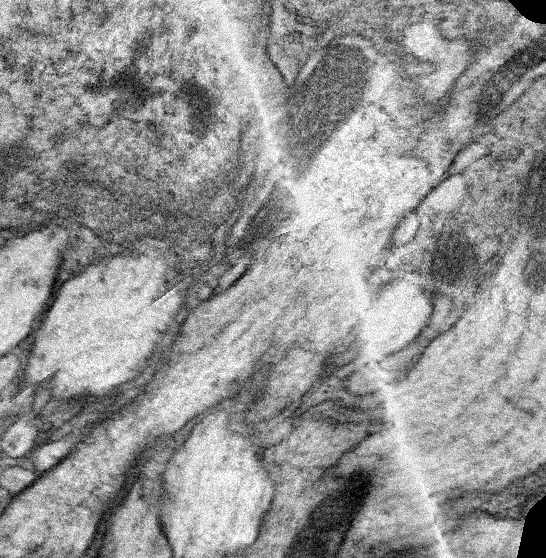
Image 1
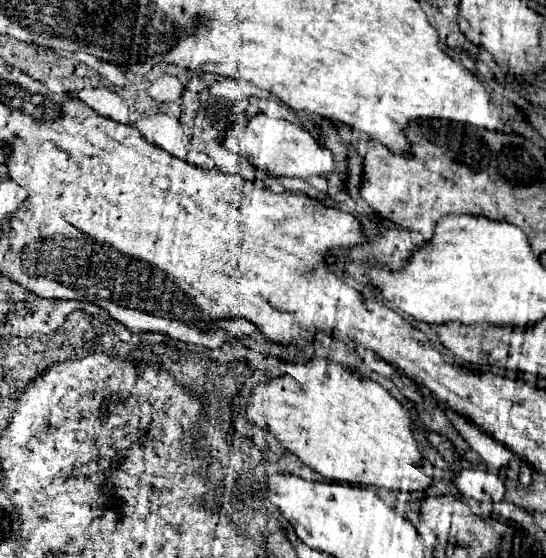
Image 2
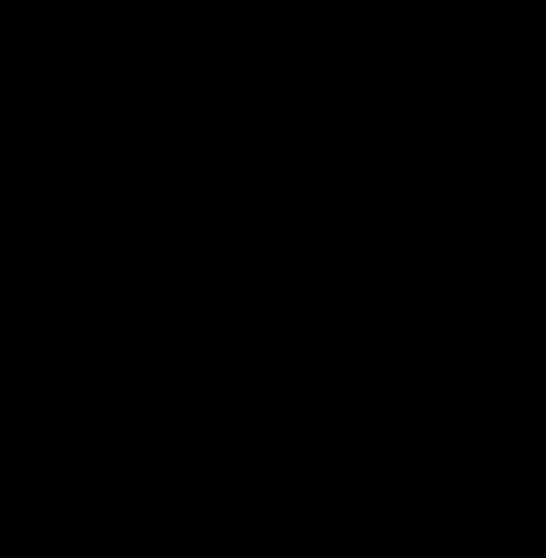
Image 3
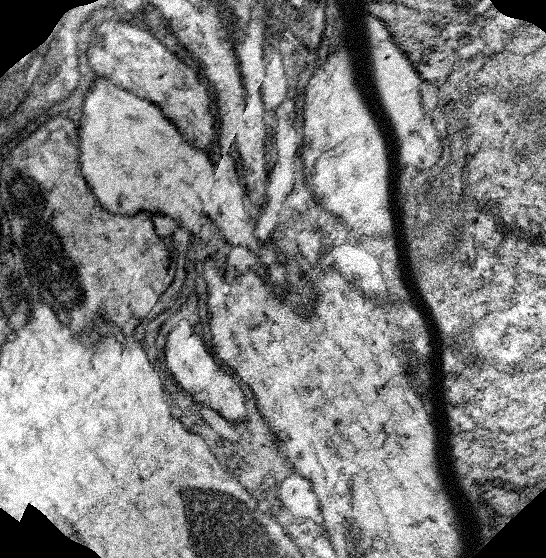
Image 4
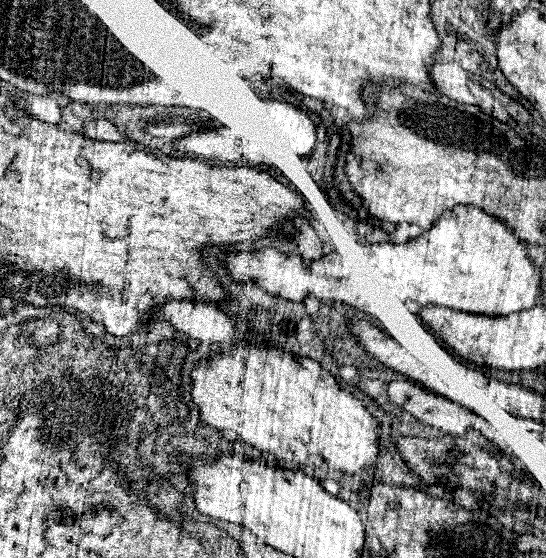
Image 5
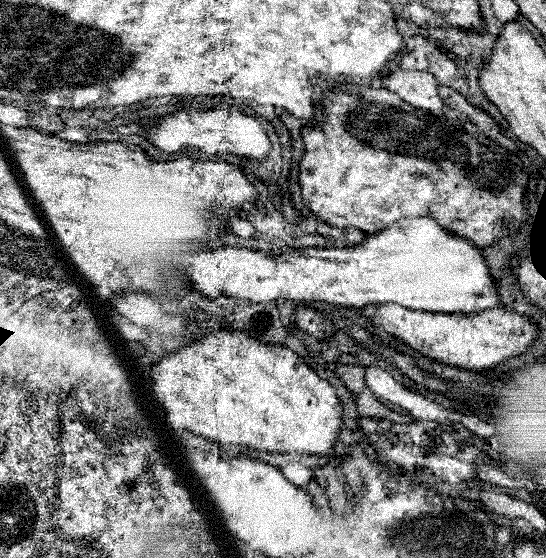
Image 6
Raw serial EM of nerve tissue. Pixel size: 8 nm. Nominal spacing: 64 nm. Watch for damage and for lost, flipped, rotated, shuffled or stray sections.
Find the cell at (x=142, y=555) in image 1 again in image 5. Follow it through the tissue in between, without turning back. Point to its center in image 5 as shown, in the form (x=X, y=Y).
(x=530, y=340)

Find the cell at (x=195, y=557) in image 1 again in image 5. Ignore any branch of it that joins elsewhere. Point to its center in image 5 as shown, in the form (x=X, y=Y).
(x=465, y=260)

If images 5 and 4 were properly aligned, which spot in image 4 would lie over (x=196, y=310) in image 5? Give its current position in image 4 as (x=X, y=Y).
(x=364, y=296)

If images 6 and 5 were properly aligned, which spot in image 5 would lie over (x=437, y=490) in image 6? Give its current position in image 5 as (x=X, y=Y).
(x=454, y=503)

